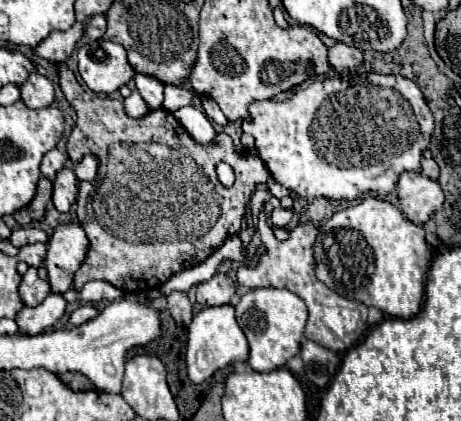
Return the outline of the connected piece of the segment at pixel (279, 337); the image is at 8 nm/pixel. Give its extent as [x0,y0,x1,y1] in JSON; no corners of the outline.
[236,287,308,371]

